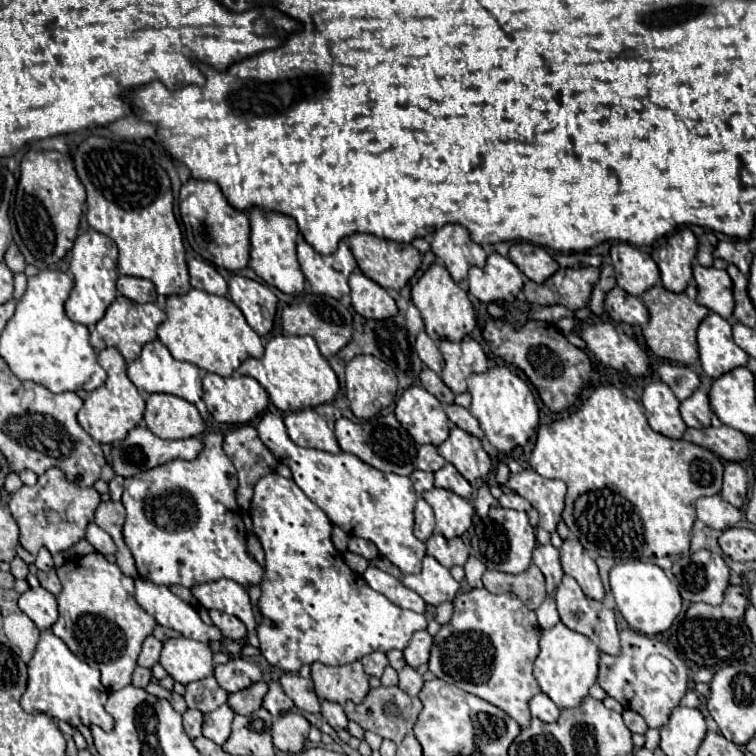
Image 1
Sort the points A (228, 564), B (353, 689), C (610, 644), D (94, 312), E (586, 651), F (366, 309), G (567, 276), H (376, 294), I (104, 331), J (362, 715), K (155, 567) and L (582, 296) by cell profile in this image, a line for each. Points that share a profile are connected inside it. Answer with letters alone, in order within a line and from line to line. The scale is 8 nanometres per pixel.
A K
B
C
D
E
F H
G L
I
J

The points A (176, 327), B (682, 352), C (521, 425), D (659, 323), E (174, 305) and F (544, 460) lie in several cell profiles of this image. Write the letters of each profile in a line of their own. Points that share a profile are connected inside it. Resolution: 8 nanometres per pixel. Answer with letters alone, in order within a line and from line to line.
A E
B D
C
F

